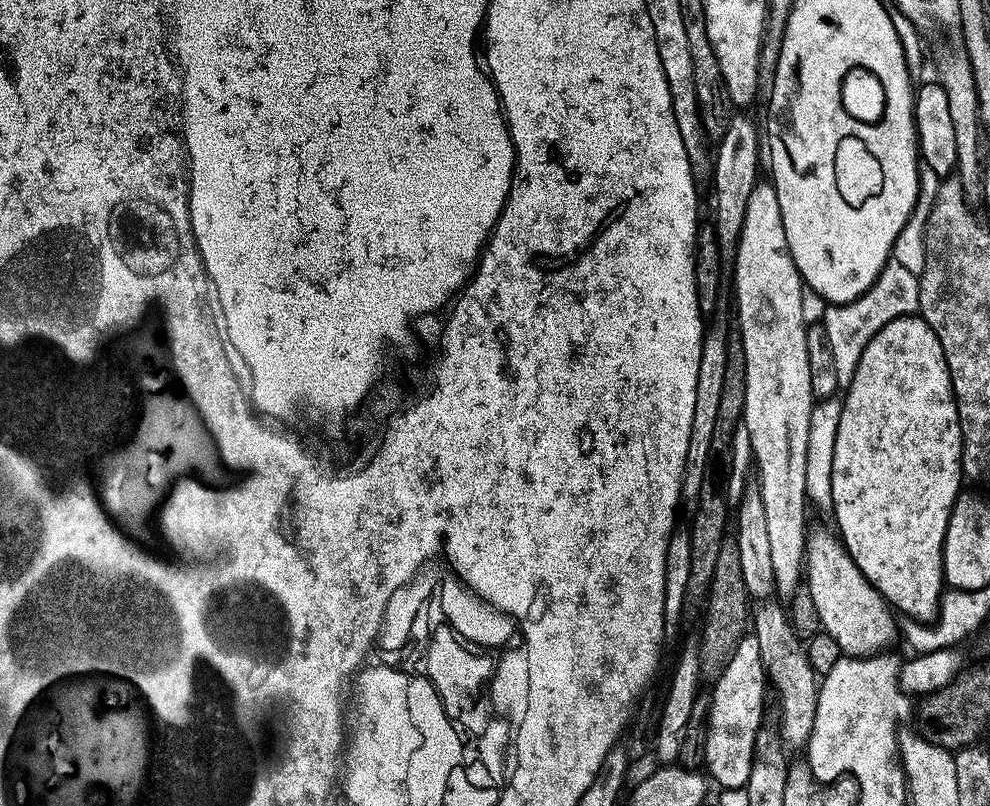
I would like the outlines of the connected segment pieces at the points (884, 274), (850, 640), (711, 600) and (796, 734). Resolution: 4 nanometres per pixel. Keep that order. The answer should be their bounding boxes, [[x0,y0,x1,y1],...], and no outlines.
[[822,259,919,370],[806,531,898,656],[698,539,750,682],[754,602,818,749]]

